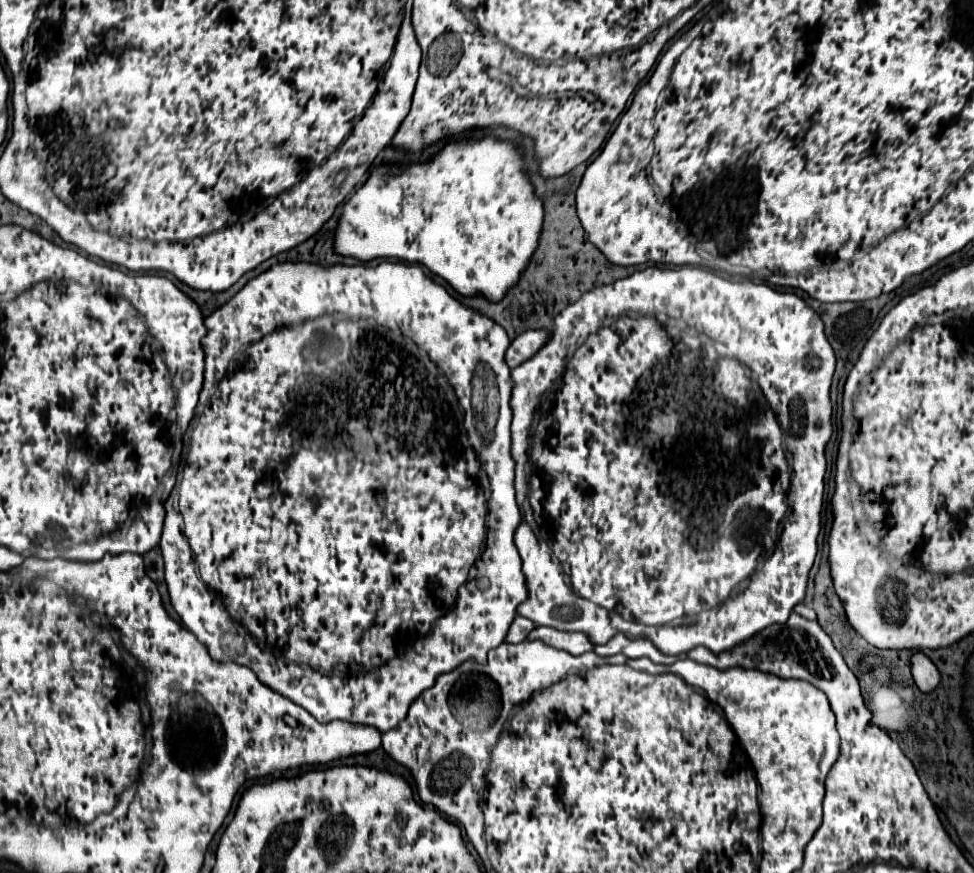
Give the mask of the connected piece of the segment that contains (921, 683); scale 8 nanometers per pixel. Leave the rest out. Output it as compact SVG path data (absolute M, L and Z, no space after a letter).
M915 653L911 657L911 671L913 671L913 679L917 683L917 687L923 691L923 693L929 693L933 691L939 681L941 681L941 673L939 669L933 665L933 661L929 657L925 657L923 653Z

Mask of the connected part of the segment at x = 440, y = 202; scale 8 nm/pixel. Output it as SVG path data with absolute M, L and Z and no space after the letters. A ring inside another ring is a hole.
M485 137L481 141L449 143L449 145L445 145L445 149L441 153L437 153L433 157L433 161L429 161L425 165L409 165L409 167L393 165L393 167L373 169L367 183L343 207L343 215L341 215L341 221L339 221L337 231L335 231L335 247L337 247L337 253L349 255L349 257L355 257L355 259L361 259L361 261L371 261L371 259L377 259L377 257L395 257L395 259L409 261L409 263L421 263L429 271L433 271L435 275L443 277L455 291L459 291L465 297L481 293L489 301L501 301L507 295L507 289L517 283L517 277L521 275L521 271L529 263L533 251L537 249L539 235L541 235L541 225L543 225L543 205L541 205L541 199L537 199L537 195L533 193L533 187L531 187L527 175L523 173L523 163L521 163L519 149L509 141L497 141L493 137Z

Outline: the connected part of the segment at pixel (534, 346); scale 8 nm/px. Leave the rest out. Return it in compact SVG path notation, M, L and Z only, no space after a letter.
M529 329L529 331L521 333L517 339L511 341L511 345L505 353L507 365L513 369L513 367L521 365L523 361L531 359L549 339L551 339L549 329Z

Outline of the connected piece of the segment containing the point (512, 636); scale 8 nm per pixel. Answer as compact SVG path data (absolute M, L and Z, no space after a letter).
M517 615L505 641L507 643L521 643L521 641L527 639L527 635L529 635L529 631L533 631L533 627L535 627L535 623L531 619L525 619L525 617Z

